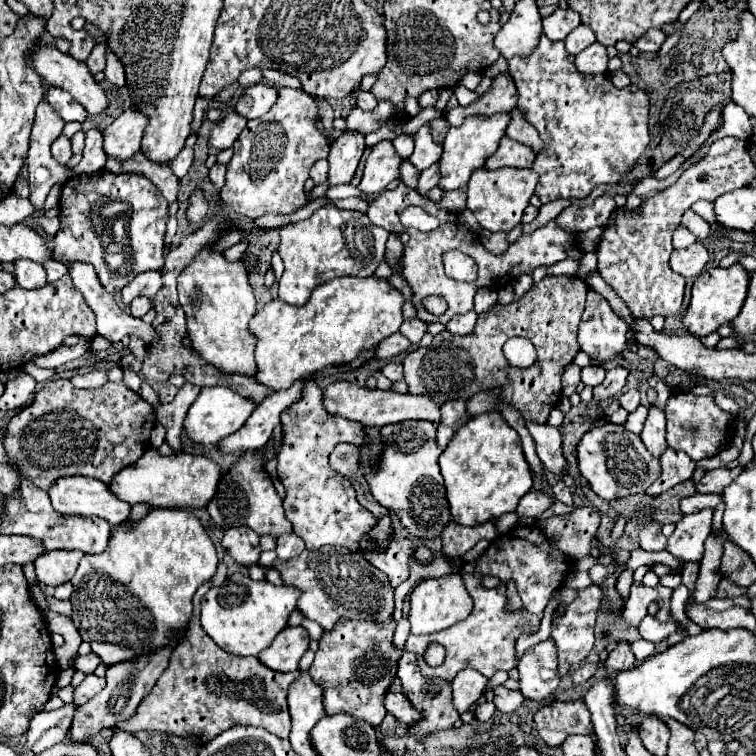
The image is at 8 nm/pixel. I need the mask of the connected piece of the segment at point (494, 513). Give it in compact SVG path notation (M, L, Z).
M498 410L472 416L460 426L442 452L440 470L444 476L450 514L456 524L474 526L514 512L518 500L532 488L532 474L526 464L520 436L510 428Z

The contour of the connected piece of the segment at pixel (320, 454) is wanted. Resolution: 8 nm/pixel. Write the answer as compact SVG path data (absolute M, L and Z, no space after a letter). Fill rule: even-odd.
M306 380L300 400L282 412L282 428L284 428L284 444L278 454L278 478L286 488L284 510L286 510L286 518L294 526L294 534L298 534L306 542L306 548L320 548L326 544L336 544L336 546L346 546L346 548L358 550L360 536L364 536L376 524L376 520L358 502L352 484L344 476L338 476L338 472L334 472L328 466L328 454L340 442L350 442L350 444L362 446L364 444L364 426L358 422L346 420L342 416L330 416L322 406L322 390L318 388L318 384L314 380Z

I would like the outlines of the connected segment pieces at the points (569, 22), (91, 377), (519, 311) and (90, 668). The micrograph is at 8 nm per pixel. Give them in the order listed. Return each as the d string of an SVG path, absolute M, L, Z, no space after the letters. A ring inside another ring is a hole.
M560 10L546 16L542 20L544 24L544 34L550 38L550 40L564 40L578 24L580 24L580 14L574 12L574 10Z
M90 370L86 374L78 374L70 380L76 388L100 388L108 382L108 370Z
M544 276L538 284L534 284L530 288L530 292L524 294L524 298L514 300L514 304L510 304L510 306L496 304L486 314L478 316L478 326L474 328L472 334L454 336L446 330L436 334L428 348L420 346L420 348L408 352L402 362L404 364L404 382L408 384L408 394L424 394L424 396L430 396L436 404L446 404L448 400L458 400L458 398L470 400L478 392L500 388L502 402L506 400L506 404L516 408L528 422L546 424L550 410L558 406L560 396L562 396L560 376L580 350L578 342L576 342L576 334L578 334L578 326L580 326L580 316L584 312L586 294L588 294L588 286L578 276ZM512 336L524 336L534 344L538 358L532 366L514 368L508 364L508 360L502 354L502 346Z
M88 654L88 656L78 656L72 668L74 668L74 670L80 670L80 672L84 672L84 674L90 674L90 672L94 672L94 670L96 670L96 666L98 666L98 664L100 664L98 656Z

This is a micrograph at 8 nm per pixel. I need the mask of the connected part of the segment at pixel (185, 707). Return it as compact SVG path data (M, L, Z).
M220 562L214 578L208 580L202 588L198 588L198 592L194 594L194 612L192 612L192 618L188 624L186 640L182 640L182 644L178 644L174 648L174 652L170 654L168 668L156 680L150 694L142 700L142 704L138 706L138 712L128 722L124 722L122 728L134 728L134 732L146 730L146 732L174 734L180 738L194 740L194 744L198 744L198 746L208 744L212 738L216 738L218 734L222 734L224 730L228 730L236 724L260 726L260 728L266 728L268 732L276 734L278 738L288 738L290 714L288 714L286 694L288 694L290 684L300 676L300 672L298 670L296 672L276 672L276 670L270 670L268 666L264 666L256 656L234 656L230 652L224 652L222 648L218 648L218 644L214 644L214 640L200 626L200 600L202 600L202 596L210 588L220 586L224 580L226 580L226 564Z

